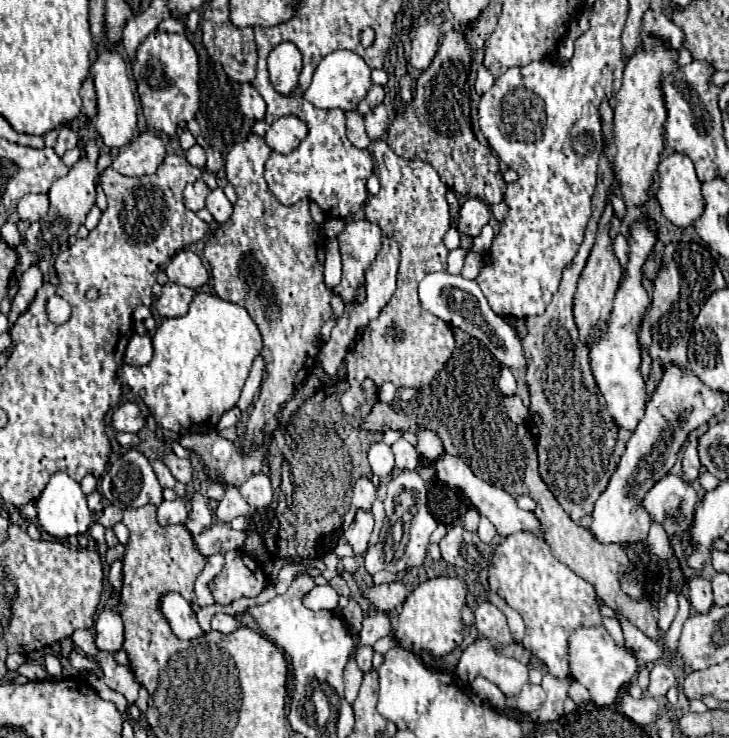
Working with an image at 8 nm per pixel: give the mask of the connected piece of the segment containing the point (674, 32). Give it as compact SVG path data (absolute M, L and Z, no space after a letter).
M648 9L644 13L642 33L662 37L664 41L668 41L672 45L672 49L682 49L684 47L684 31L676 23L672 23L664 13L656 13L656 11Z

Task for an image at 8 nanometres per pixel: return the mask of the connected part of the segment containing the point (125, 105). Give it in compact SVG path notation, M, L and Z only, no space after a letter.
M104 49L98 53L98 59L92 63L92 77L96 83L96 97L98 97L98 121L96 129L110 149L120 149L130 143L134 131L136 131L136 99L130 87L130 79L126 73L126 61L116 49Z

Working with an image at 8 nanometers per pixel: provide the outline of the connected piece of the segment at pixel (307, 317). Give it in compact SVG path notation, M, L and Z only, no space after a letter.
M250 135L232 147L226 157L226 177L236 189L238 201L232 217L208 235L204 247L216 293L226 301L246 307L264 339L262 355L272 385L260 387L246 429L240 435L242 451L254 447L256 433L278 415L282 403L292 399L294 391L308 377L310 371L304 369L310 369L316 361L320 327L324 321L332 319L332 293L326 289L322 275L324 243L320 239L320 225L310 217L308 199L298 201L294 207L286 207L268 191L264 163L270 153L270 147L258 135Z

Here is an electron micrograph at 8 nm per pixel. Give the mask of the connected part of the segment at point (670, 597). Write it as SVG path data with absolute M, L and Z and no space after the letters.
M670 589L666 594L666 597L660 599L660 619L658 619L660 631L666 633L666 629L672 625L672 621L674 621L674 617L676 617L676 611L678 611L676 593Z

